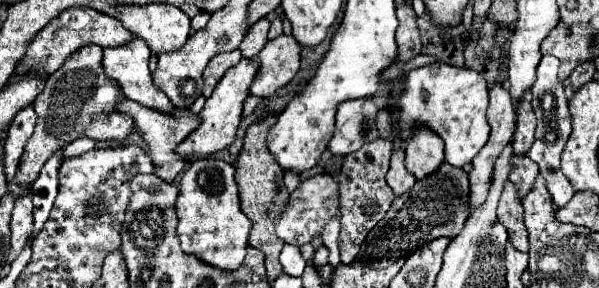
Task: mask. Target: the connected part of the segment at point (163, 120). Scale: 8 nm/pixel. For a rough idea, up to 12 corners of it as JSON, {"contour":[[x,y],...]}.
{"contour":[[123,101],[143,133],[155,175],[173,183],[187,161],[173,149],[199,125]]}

